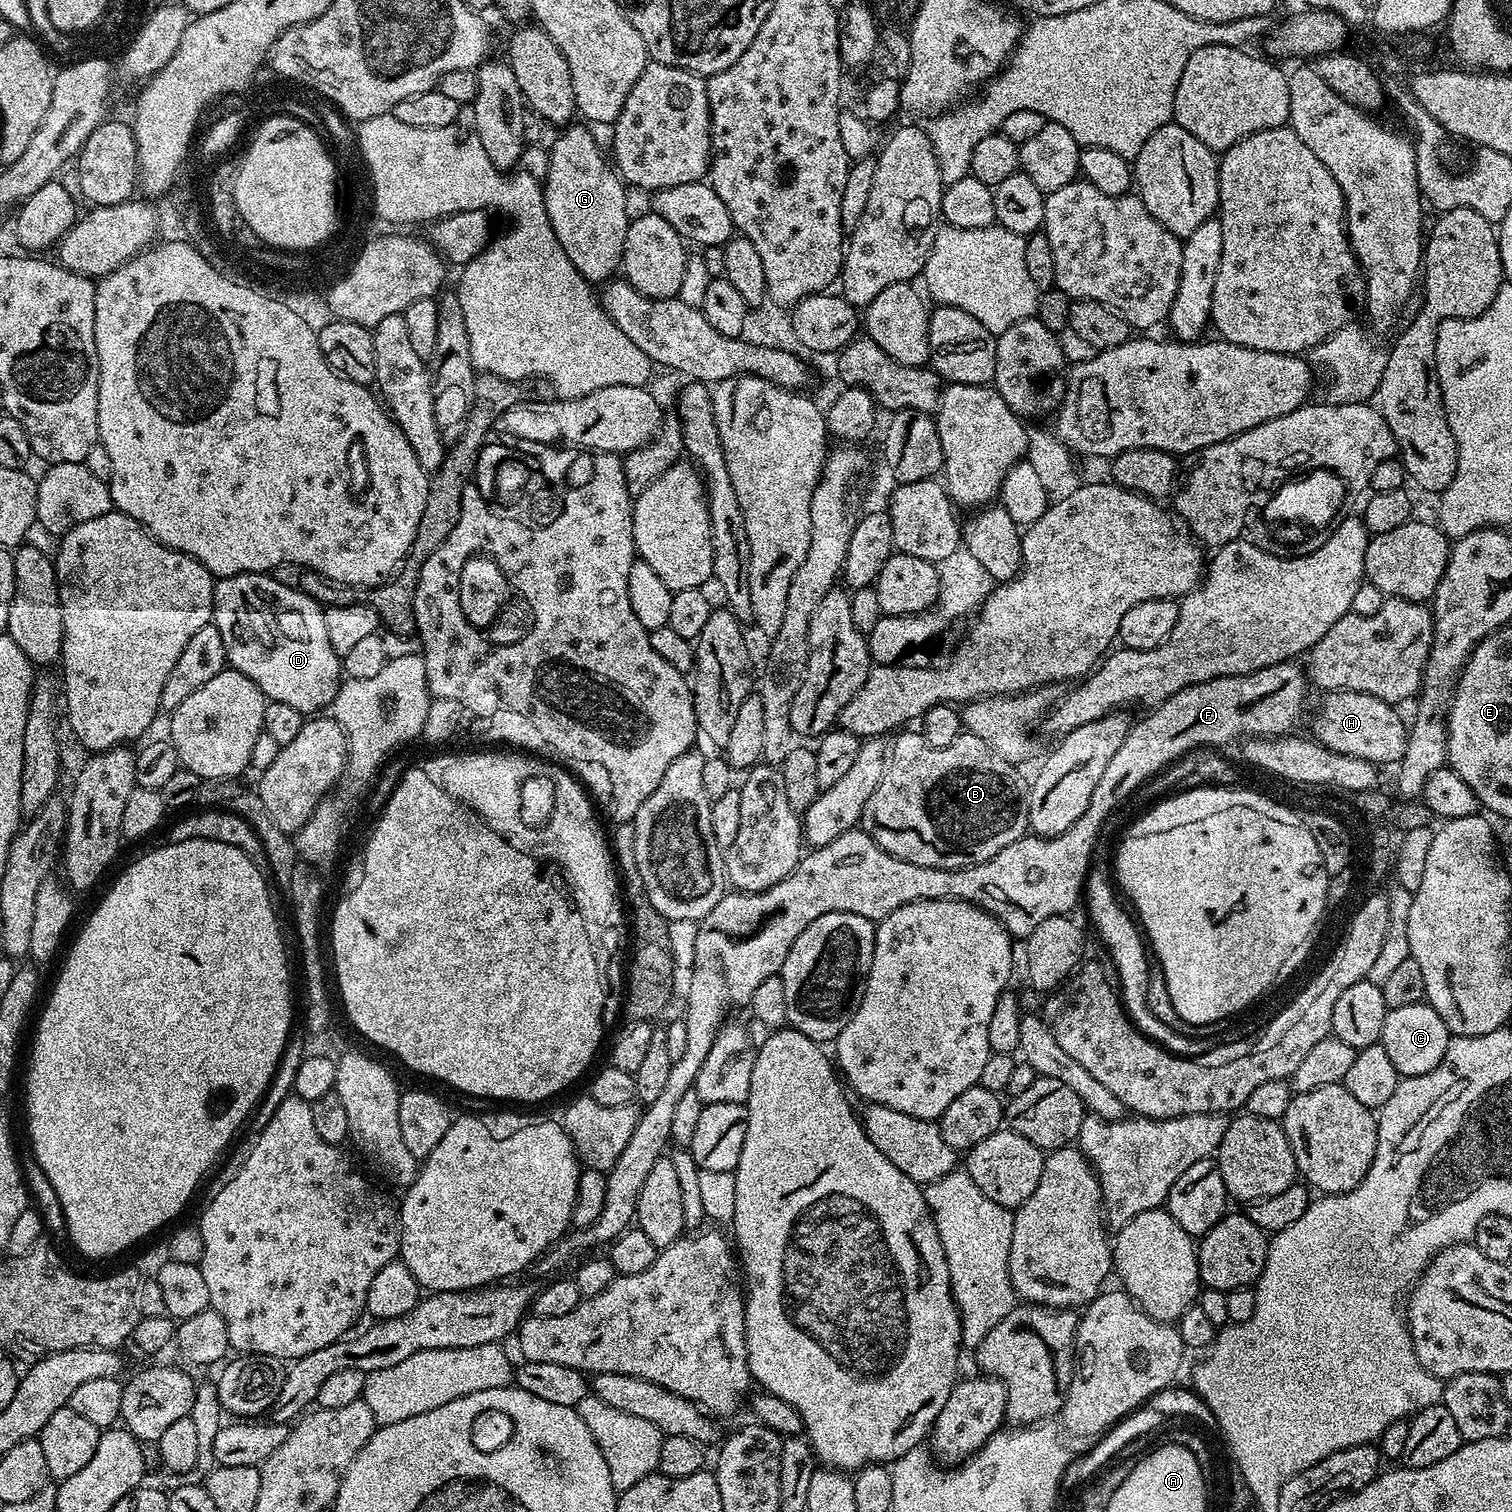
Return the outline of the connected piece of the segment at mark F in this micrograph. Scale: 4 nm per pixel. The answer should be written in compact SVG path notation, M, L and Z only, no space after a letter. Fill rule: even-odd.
M1285 662L1282 664L1275 664L1269 668L1260 668L1254 673L1247 676L1218 676L1214 680L1206 680L1203 684L1191 684L1189 688L1183 688L1178 694L1174 694L1166 702L1156 705L1151 709L1140 721L1136 720L1131 725L1131 731L1126 734L1126 740L1122 746L1118 746L1118 751L1114 754L1114 758L1110 758L1110 766L1106 766L1106 770L1102 774L1102 779L1098 781L1098 787L1094 790L1094 794L1090 798L1090 806L1086 806L1086 814L1082 814L1082 818L1078 818L1078 822L1074 822L1074 826L1070 826L1070 830L1066 830L1060 836L1037 836L1035 834L1025 834L1018 842L1010 842L1010 846L1006 846L1006 850L998 850L998 854L994 854L994 858L990 858L981 864L975 864L969 868L931 868L930 866L914 866L914 862L906 862L902 858L894 858L894 854L886 854L886 850L882 850L882 846L878 846L878 842L874 842L874 838L870 838L862 830L853 830L846 834L838 834L838 838L834 838L834 842L830 842L821 848L812 848L807 854L800 857L798 866L788 875L782 882L778 882L778 886L770 886L770 890L762 890L761 892L738 892L735 890L729 891L720 901L718 906L714 906L714 910L710 910L710 914L706 914L703 920L699 921L696 932L696 965L692 968L692 977L688 980L688 1005L685 1006L682 1012L682 1018L686 1022L686 1050L682 1054L682 1058L672 1061L670 1066L670 1075L662 1089L660 1096L655 1102L650 1102L641 1111L638 1118L638 1126L634 1126L634 1134L630 1134L630 1142L626 1142L626 1147L622 1149L622 1155L618 1157L618 1162L614 1162L614 1166L608 1169L606 1175L608 1181L606 1182L606 1206L602 1206L602 1214L598 1218L598 1222L594 1222L588 1228L579 1230L572 1230L567 1233L563 1238L556 1241L539 1260L536 1261L534 1268L535 1271L552 1272L548 1274L556 1274L560 1267L571 1258L575 1252L580 1252L583 1248L592 1248L595 1244L609 1245L612 1240L620 1236L636 1219L636 1207L638 1206L638 1194L642 1194L642 1182L646 1182L647 1176L650 1174L650 1169L654 1167L654 1162L658 1162L669 1151L670 1141L672 1135L670 1134L670 1126L674 1122L674 1110L678 1107L678 1102L688 1092L693 1091L696 1086L696 1079L698 1078L698 1070L702 1070L702 1062L706 1062L706 1054L710 1054L710 1046L714 1046L716 1035L720 1033L721 1028L724 1027L726 1021L729 1019L728 1011L731 1008L736 1008L739 1004L744 1006L751 1005L752 995L754 990L761 982L766 982L766 978L777 975L780 967L786 962L786 954L790 954L790 946L794 946L794 942L798 938L798 934L802 934L802 930L806 930L806 926L810 926L810 922L814 922L814 918L822 918L822 914L830 914L831 912L845 912L846 914L858 914L862 918L879 922L886 919L890 914L894 914L894 910L898 910L898 906L906 906L910 902L918 902L919 900L966 900L969 904L977 904L979 908L984 908L991 916L996 917L997 920L1003 924L1004 929L1008 931L1014 938L1026 938L1034 930L1038 930L1039 924L1046 922L1046 918L1051 916L1062 916L1071 913L1072 907L1076 903L1078 905L1082 900L1082 893L1085 891L1085 880L1088 876L1089 865L1092 863L1092 849L1096 844L1096 840L1102 836L1100 827L1104 824L1104 819L1123 802L1124 796L1128 796L1136 787L1138 789L1145 782L1158 772L1163 771L1164 768L1181 756L1185 752L1190 751L1192 748L1199 748L1201 746L1221 746L1220 744L1228 744L1231 740L1236 740L1239 736L1243 738L1267 738L1269 736L1287 736L1293 731L1292 728L1300 720L1300 715L1304 712L1304 699L1308 696L1308 688L1310 689L1309 681L1306 679L1305 673L1302 671L1296 662Z

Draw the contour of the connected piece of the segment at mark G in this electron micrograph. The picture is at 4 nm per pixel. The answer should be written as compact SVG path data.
M576 122L565 127L561 131L564 133L550 144L550 174L542 182L544 205L550 226L554 226L554 234L558 234L558 242L562 242L562 250L566 250L566 258L574 262L578 274L582 274L589 284L600 286L617 275L624 259L626 230L630 223L628 196L624 193L626 185L623 179L609 159L600 153L600 148L592 137L593 129L580 124Z

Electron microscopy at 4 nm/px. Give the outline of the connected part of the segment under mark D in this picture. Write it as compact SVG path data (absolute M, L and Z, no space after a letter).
M239 572L237 576L217 579L212 589L212 623L222 634L228 664L246 674L265 698L294 706L294 710L305 714L319 713L331 705L342 683L342 660L334 646L330 646L324 608L299 587L284 584L275 575L263 572Z

